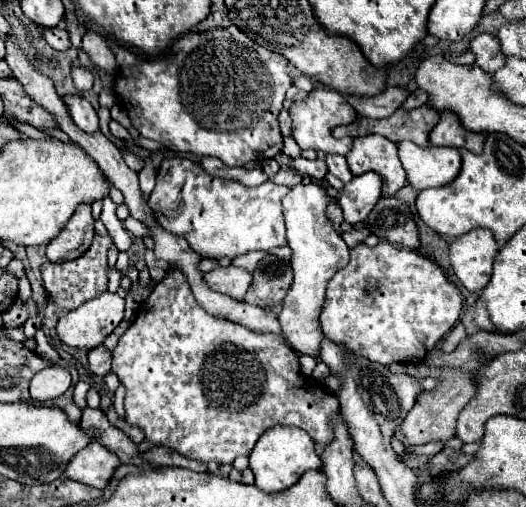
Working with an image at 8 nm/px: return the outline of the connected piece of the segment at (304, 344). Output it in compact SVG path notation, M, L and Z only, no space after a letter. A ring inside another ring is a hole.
M318 183L294 185L292 191L282 201L284 219L286 219L286 239L288 239L288 247L292 249L290 263L294 269L294 283L292 283L288 295L284 297L280 325L282 325L286 339L290 341L290 345L296 351L308 353L314 357L318 353L318 345L322 339L322 333L320 333L322 329L320 329L318 317L320 317L322 303L324 303L326 283L338 269L342 269L350 261L348 245L342 241L342 237L334 231L334 227L330 225L330 221L324 215L330 201L332 199Z

